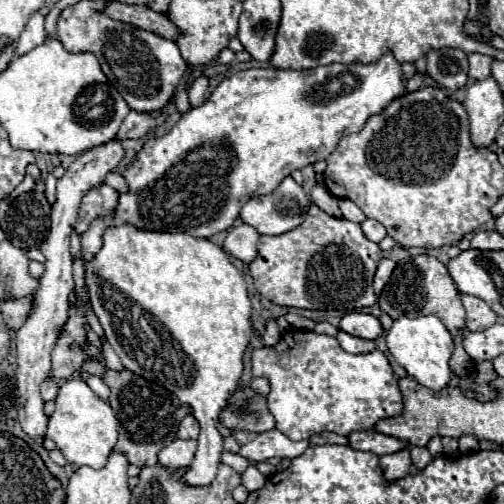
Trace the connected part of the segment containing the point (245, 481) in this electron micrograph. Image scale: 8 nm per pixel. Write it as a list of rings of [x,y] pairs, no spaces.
[[[248,467],[242,475],[244,475],[244,477],[242,477],[242,485],[244,485],[248,491],[260,489],[260,487],[264,485],[264,481],[266,481],[266,477],[264,477],[256,467]]]

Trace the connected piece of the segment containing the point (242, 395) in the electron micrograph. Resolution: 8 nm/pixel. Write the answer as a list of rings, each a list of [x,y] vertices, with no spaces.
[[[238,385],[238,389],[230,395],[226,407],[220,411],[220,423],[230,431],[264,433],[274,429],[268,399],[244,385]]]

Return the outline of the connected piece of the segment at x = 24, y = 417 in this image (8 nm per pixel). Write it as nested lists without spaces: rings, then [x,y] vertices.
[[[112,139],[104,145],[92,147],[76,157],[76,161],[66,169],[64,177],[58,179],[58,191],[56,191],[56,203],[52,205],[52,215],[50,215],[50,235],[42,243],[42,253],[46,255],[46,271],[40,277],[40,287],[36,291],[36,303],[32,307],[32,315],[26,319],[26,323],[18,329],[16,333],[16,351],[18,351],[18,421],[38,445],[44,443],[44,435],[48,429],[48,417],[44,413],[44,401],[40,397],[40,383],[50,375],[52,369],[52,359],[50,353],[56,345],[58,331],[68,319],[68,293],[74,289],[74,279],[72,279],[72,257],[70,257],[70,235],[74,231],[78,211],[82,205],[82,197],[100,185],[104,185],[104,179],[110,171],[116,171],[120,161],[124,159],[124,147],[118,139]]]

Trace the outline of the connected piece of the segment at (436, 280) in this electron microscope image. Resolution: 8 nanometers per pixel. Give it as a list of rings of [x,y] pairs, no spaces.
[[[424,253],[424,255],[418,255],[418,257],[402,259],[396,265],[396,269],[394,269],[390,281],[386,283],[384,291],[380,293],[378,303],[380,303],[380,309],[384,313],[388,313],[392,319],[398,319],[402,315],[406,315],[406,317],[436,315],[446,325],[450,335],[454,337],[454,353],[452,353],[452,359],[450,359],[452,373],[468,375],[468,371],[472,369],[472,359],[464,351],[462,341],[460,341],[462,333],[466,331],[466,311],[464,311],[464,305],[460,301],[460,291],[456,289],[448,269],[436,257]]]

